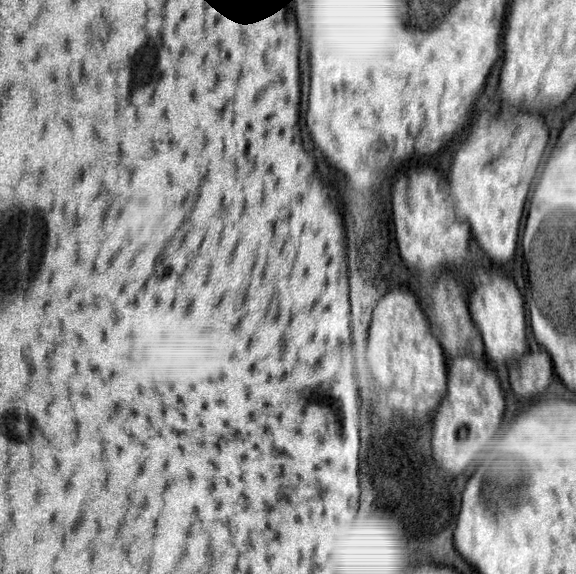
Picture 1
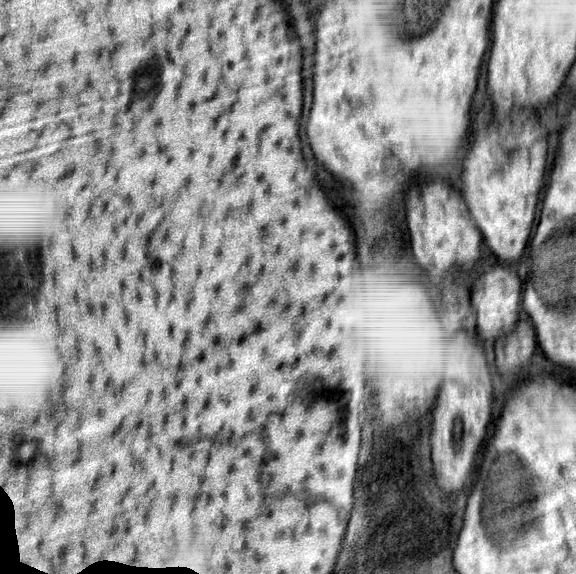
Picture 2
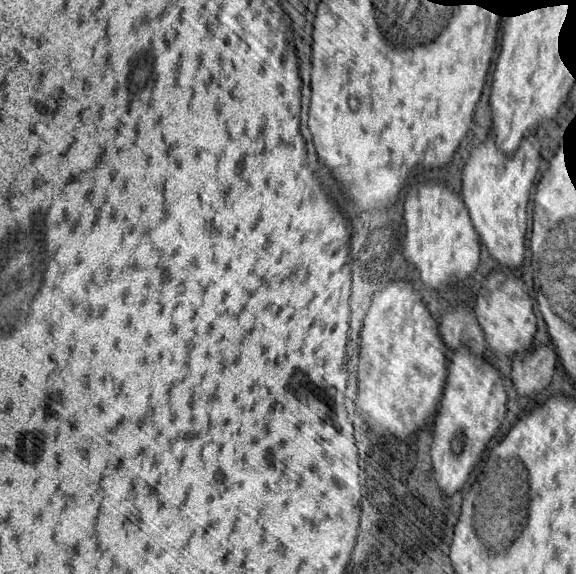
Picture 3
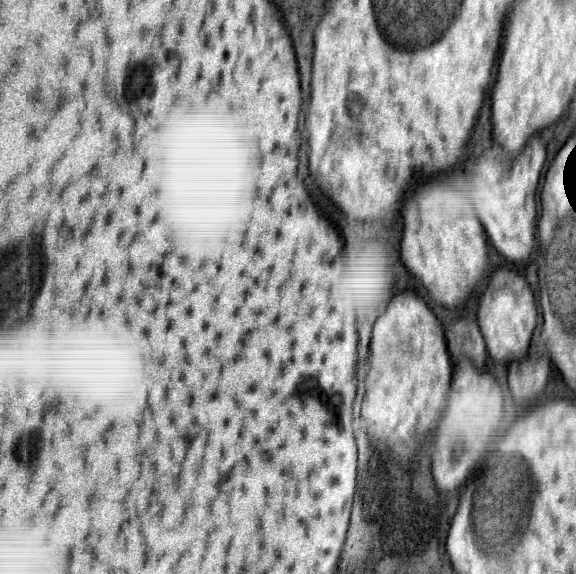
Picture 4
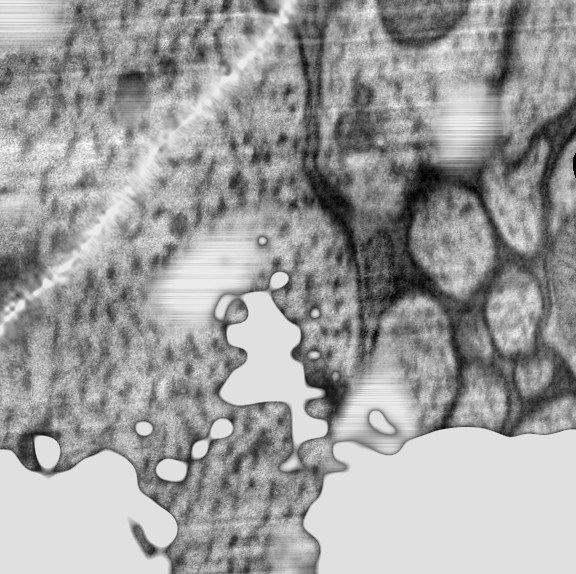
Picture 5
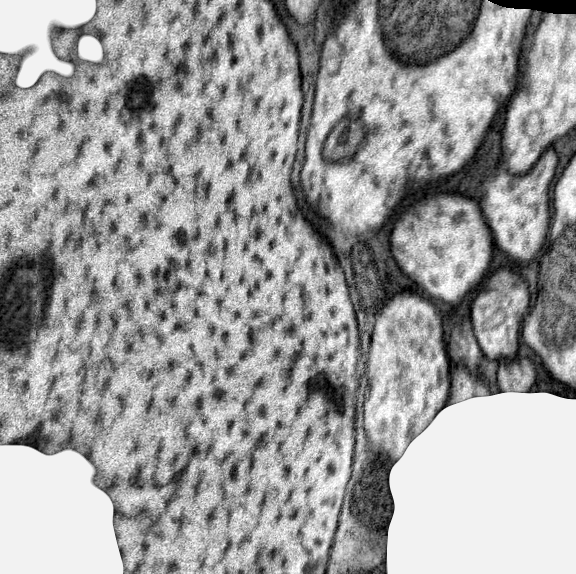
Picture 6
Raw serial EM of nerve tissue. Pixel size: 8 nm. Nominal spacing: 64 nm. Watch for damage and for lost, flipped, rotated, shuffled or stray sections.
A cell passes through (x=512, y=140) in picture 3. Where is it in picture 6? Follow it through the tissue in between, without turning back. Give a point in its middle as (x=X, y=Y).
(x=566, y=66)

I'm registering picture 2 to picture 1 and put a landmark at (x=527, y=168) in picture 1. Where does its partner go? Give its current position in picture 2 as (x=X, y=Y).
(x=534, y=176)

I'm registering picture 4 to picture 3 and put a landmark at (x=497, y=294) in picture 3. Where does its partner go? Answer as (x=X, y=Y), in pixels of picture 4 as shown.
(x=498, y=290)

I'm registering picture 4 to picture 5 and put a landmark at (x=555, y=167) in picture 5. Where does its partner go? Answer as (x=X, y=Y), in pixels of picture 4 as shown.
(x=549, y=175)

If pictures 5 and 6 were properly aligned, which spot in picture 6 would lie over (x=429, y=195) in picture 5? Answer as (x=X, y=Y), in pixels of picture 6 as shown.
(x=414, y=205)

